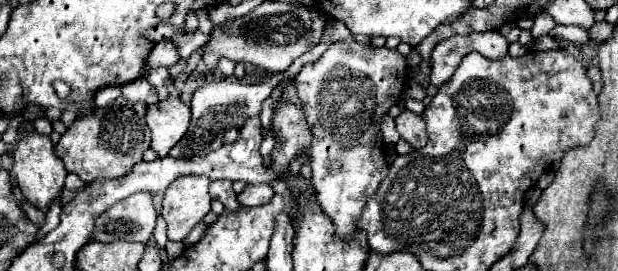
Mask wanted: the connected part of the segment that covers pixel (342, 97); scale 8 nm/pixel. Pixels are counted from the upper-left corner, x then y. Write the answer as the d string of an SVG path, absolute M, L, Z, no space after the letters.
M340 40L328 46L320 60L306 64L296 76L298 98L302 102L302 110L312 128L312 144L308 148L310 164L312 164L312 184L316 188L316 198L332 218L336 226L336 236L348 236L354 232L356 222L366 206L366 200L376 194L384 176L388 176L388 164L384 160L384 140L380 132L382 116L400 100L400 94L408 86L408 64L406 58L398 50L390 50L386 46L362 46L354 40Z

